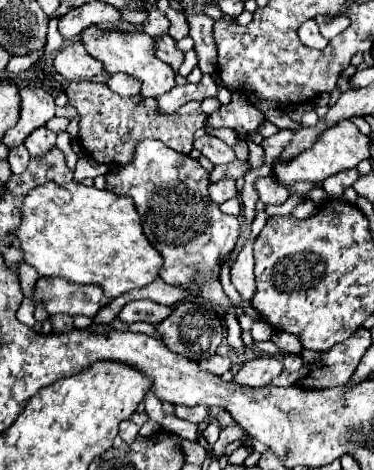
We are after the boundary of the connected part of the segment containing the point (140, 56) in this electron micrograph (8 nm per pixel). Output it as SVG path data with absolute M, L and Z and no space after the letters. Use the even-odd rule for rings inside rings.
M90 26L82 32L82 44L96 60L100 60L104 64L104 70L108 74L124 72L124 74L140 80L142 82L140 94L144 98L158 98L176 86L176 72L168 64L164 64L162 60L156 60L156 56L152 56L152 38L146 34L130 36L130 34L118 34L118 32L102 30L98 26Z

